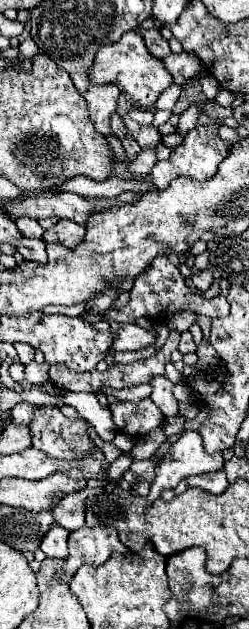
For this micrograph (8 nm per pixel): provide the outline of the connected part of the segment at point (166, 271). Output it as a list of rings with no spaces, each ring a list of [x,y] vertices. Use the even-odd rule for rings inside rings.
[[[159,255],[153,265],[149,267],[149,271],[145,271],[143,275],[137,277],[137,281],[133,281],[133,287],[129,291],[129,301],[127,305],[119,307],[119,309],[107,309],[101,317],[103,321],[119,321],[119,323],[135,323],[139,317],[145,317],[149,321],[161,321],[173,313],[179,311],[193,311],[193,313],[201,313],[207,317],[225,317],[229,315],[229,303],[227,303],[227,293],[217,295],[213,299],[205,299],[203,295],[195,293],[185,279],[181,277],[179,269],[163,255]]]

